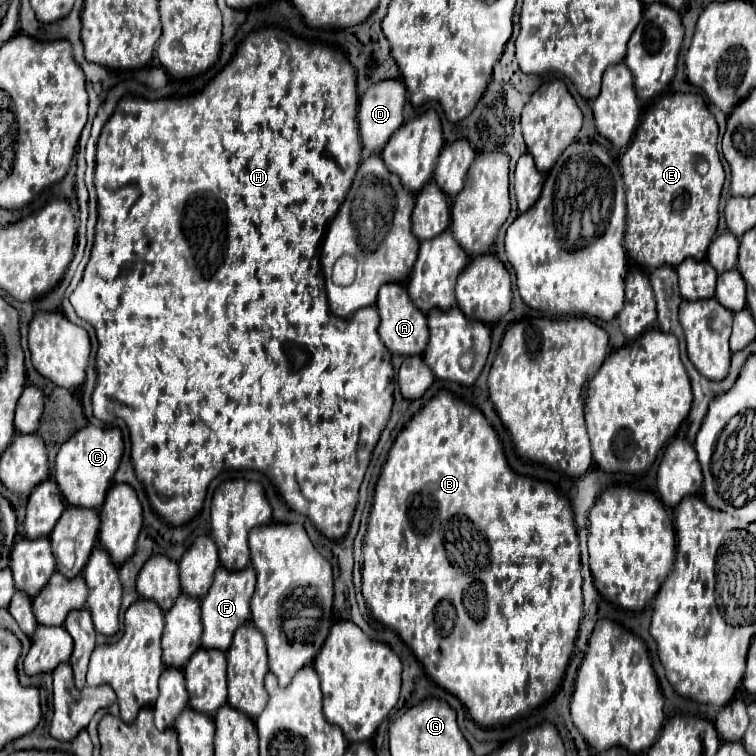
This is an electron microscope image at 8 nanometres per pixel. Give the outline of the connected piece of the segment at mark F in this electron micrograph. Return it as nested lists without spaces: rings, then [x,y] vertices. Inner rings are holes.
[[[220,567],[220,571],[216,571],[214,583],[212,583],[208,595],[200,603],[202,627],[204,627],[202,649],[218,649],[224,653],[228,651],[234,631],[248,621],[248,603],[252,599],[254,585],[256,585],[256,573],[250,567],[246,567],[244,571],[228,571],[228,569]]]

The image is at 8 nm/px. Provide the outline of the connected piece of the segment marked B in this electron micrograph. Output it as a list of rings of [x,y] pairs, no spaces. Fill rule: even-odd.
[[[452,393],[436,395],[398,435],[388,459],[382,467],[380,479],[374,489],[374,505],[368,519],[368,531],[364,537],[364,565],[362,565],[362,593],[372,615],[394,629],[402,641],[412,649],[414,657],[422,663],[426,675],[442,689],[458,697],[468,709],[470,719],[480,727],[504,725],[516,721],[524,713],[540,707],[560,687],[582,621],[582,571],[580,571],[580,547],[574,527],[574,515],[568,499],[558,495],[550,483],[540,483],[528,477],[516,475],[504,457],[502,445],[482,415],[480,409],[458,401]]]

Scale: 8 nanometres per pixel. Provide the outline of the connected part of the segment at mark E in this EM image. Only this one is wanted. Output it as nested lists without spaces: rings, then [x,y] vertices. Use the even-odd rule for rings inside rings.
[[[672,93],[660,97],[652,105],[652,109],[642,117],[632,143],[620,157],[628,203],[628,227],[624,237],[624,249],[628,251],[630,259],[646,271],[664,265],[678,267],[688,257],[696,261],[702,261],[706,257],[708,245],[712,243],[718,229],[718,203],[726,177],[716,143],[718,123],[714,115],[708,111],[704,99],[696,93]],[[698,159],[704,159],[710,165],[710,171],[704,177],[696,171]]]

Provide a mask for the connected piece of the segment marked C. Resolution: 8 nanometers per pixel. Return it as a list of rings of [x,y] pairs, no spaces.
[[[86,425],[66,443],[62,443],[56,455],[54,481],[58,483],[64,501],[72,507],[100,509],[106,499],[106,491],[114,481],[114,473],[120,465],[122,453],[124,453],[124,441],[118,427],[100,429],[94,425]]]

